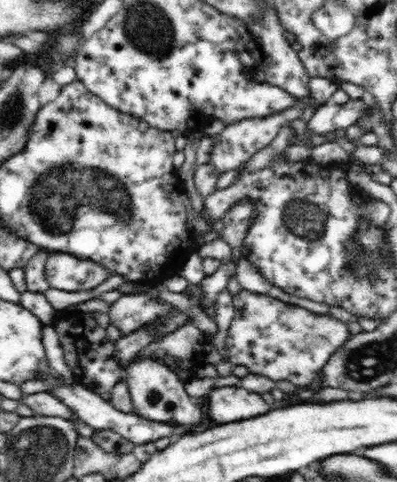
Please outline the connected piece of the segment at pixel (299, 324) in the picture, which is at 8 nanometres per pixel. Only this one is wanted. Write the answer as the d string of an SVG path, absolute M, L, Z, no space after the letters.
M240 289L238 294L233 296L234 317L226 336L226 356L233 365L247 367L249 373L309 387L332 353L351 335L346 323L329 314L309 312L245 289Z

